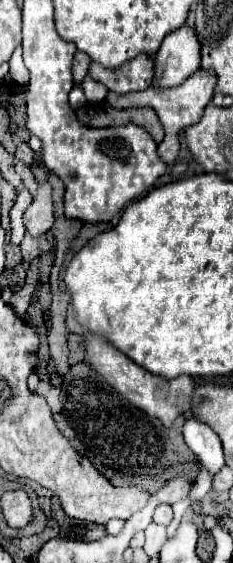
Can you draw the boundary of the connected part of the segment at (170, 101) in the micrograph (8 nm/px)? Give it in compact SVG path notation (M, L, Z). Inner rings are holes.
M198 70L194 72L184 84L172 88L172 90L164 90L164 92L156 92L154 88L148 88L148 90L142 90L142 92L128 92L128 94L116 94L116 92L108 92L106 100L110 106L116 106L116 108L130 108L130 106L152 106L158 116L160 116L160 122L162 126L166 128L166 138L162 140L162 144L158 146L158 156L162 162L166 164L172 164L178 156L178 150L180 150L180 144L178 144L178 132L190 124L196 124L206 108L206 104L212 100L212 94L214 94L214 86L216 86L216 78L214 78L214 72L206 72L206 70Z

